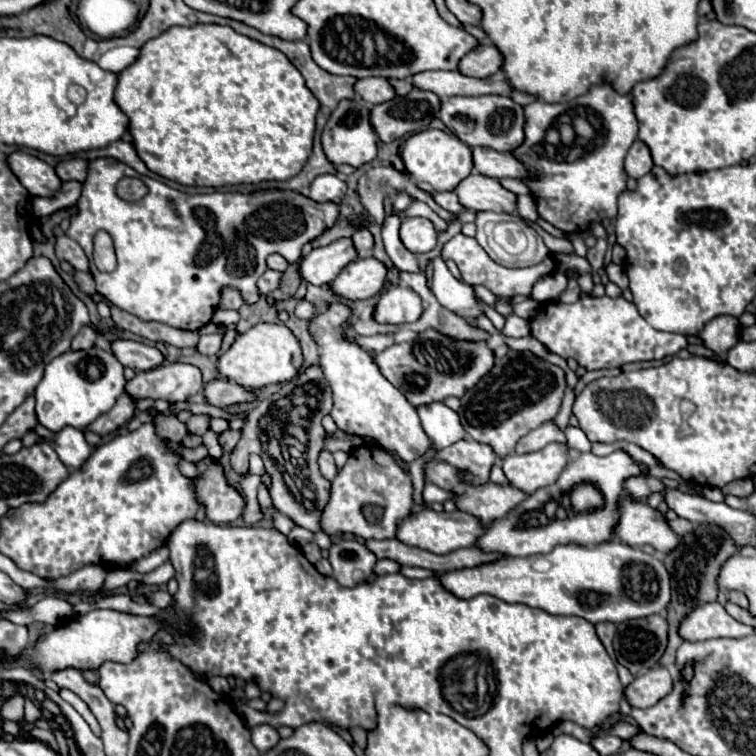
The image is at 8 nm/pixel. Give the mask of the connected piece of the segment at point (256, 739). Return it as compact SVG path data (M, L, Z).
M258 725L258 727L252 727L250 731L252 731L252 743L260 753L270 751L280 741L278 731L274 731L274 727L270 725Z

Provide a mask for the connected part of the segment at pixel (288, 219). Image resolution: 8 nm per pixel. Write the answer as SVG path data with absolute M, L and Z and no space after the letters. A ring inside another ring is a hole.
M100 157L88 163L88 177L84 181L82 197L76 205L80 213L70 221L66 235L84 249L90 261L92 277L96 281L96 291L118 309L136 315L142 321L158 321L176 329L192 331L210 323L220 301L220 291L224 287L238 289L244 303L256 303L260 299L256 281L266 271L266 257L280 253L288 263L296 263L302 247L330 229L340 215L336 205L320 205L296 191L260 191L258 197L220 191L198 195L182 193L164 185L162 181L136 173L132 167L112 157ZM122 177L138 177L148 187L148 193L136 203L122 201L116 195L116 183ZM100 229L110 233L116 247L118 267L112 273L102 273L92 263L92 237Z

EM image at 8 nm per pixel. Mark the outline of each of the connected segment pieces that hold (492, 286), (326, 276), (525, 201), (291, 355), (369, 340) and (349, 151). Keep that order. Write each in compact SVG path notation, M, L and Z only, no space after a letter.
M462 233L444 245L442 257L452 259L458 265L464 283L482 285L494 295L500 295L500 285L506 285L506 281L514 281L514 277L520 275L520 269L508 269L504 265L492 263L478 241Z
M336 239L326 247L312 249L312 253L302 261L300 275L312 285L328 285L356 257L358 251L352 239Z
M520 195L520 197L518 197L518 213L520 213L520 217L524 217L528 223L536 223L540 215L538 215L534 197L530 197L530 195Z
M258 323L250 331L238 335L230 351L224 353L218 361L218 371L224 377L252 389L288 383L300 373L300 367L302 367L302 349L294 333L286 325L270 325L270 323Z
M388 333L388 335L370 335L370 337L360 337L358 343L362 343L362 347L366 349L378 349L378 351L384 351L386 347L390 347L394 343L394 333Z
M354 99L340 101L322 131L324 153L334 165L348 163L352 167L362 167L364 163L370 163L376 157L376 151L374 151L376 141L378 141L378 135L370 123L370 107L366 103L354 101Z

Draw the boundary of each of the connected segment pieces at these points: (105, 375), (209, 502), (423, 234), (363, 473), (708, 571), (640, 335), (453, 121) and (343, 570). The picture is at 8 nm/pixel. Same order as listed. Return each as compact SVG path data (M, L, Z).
M98 347L86 351L68 351L46 365L44 377L34 391L38 421L52 433L66 425L84 429L102 413L112 409L118 395L124 391L124 385L126 379L122 365L112 353Z
M212 459L204 473L192 479L198 505L204 505L206 519L220 525L236 521L244 507L246 499L228 483L224 465L218 459Z
M406 217L406 223L402 223L402 243L408 251L420 255L428 253L436 247L436 229L430 219L422 217Z
M362 445L350 453L348 463L332 481L332 495L330 503L326 505L326 511L322 513L322 527L326 527L328 535L336 535L338 531L342 531L342 533L354 533L356 537L362 539L392 539L396 535L398 521L408 517L410 509L412 509L410 475L404 473L384 449L374 445Z
M698 527L694 533L684 535L680 545L672 553L666 555L664 565L666 565L666 569L668 569L670 577L672 577L672 601L670 601L670 607L666 611L666 619L668 619L668 625L670 625L670 637L668 637L666 653L660 659L660 663L674 661L674 653L680 647L680 643L684 641L678 635L678 627L680 627L682 619L692 609L696 609L696 607L700 607L704 603L716 601L716 595L718 595L718 583L716 583L718 571L720 571L722 563L734 553L738 553L738 551L734 551L734 543L730 543L730 537L724 531L718 531L718 527Z
M590 297L576 303L548 303L532 321L532 335L542 341L552 353L564 359L576 359L586 371L622 367L634 361L652 361L674 355L686 349L688 341L680 333L664 333L654 329L624 297Z
M482 95L482 97L448 97L442 101L440 119L444 125L470 147L488 147L494 151L514 151L524 143L524 107L514 103L510 97L502 95Z
M340 539L328 549L328 559L332 565L332 577L342 587L356 587L372 575L376 565L376 555L358 539Z

